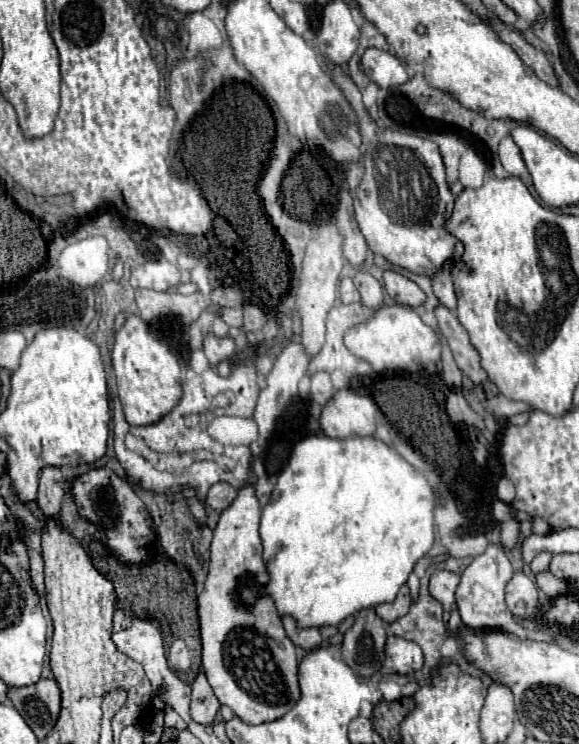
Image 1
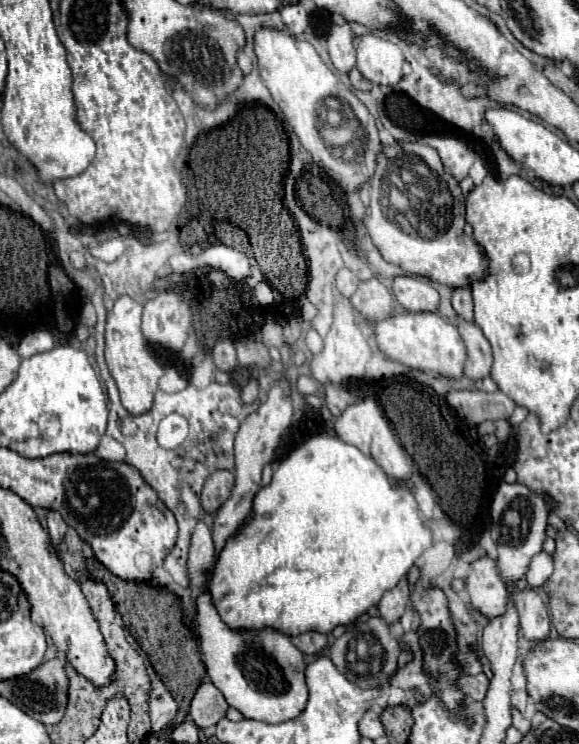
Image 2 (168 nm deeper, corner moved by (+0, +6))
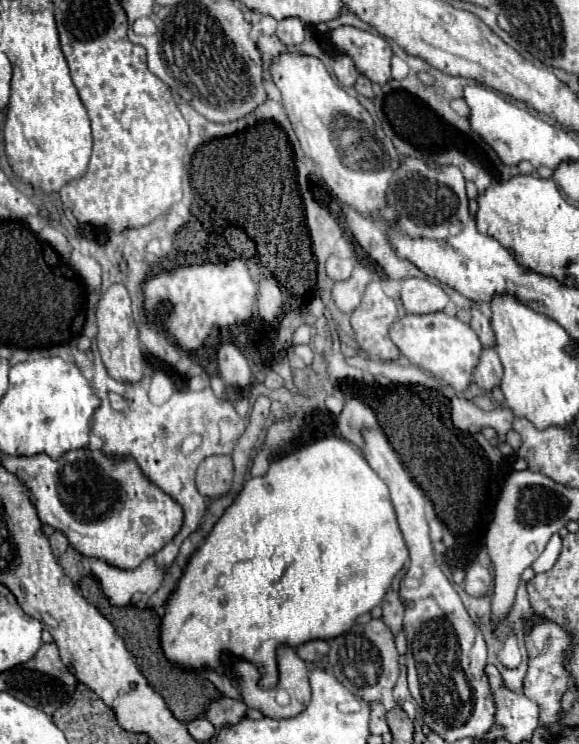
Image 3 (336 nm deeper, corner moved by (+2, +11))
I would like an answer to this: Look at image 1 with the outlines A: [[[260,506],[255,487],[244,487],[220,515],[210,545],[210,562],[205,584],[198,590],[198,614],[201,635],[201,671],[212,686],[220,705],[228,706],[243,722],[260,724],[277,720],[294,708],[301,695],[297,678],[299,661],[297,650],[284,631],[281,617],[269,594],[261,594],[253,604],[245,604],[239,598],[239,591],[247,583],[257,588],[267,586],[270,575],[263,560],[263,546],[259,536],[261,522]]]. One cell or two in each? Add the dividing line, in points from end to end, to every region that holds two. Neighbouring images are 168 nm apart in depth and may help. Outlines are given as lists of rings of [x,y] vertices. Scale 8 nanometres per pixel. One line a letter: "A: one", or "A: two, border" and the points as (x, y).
A: one

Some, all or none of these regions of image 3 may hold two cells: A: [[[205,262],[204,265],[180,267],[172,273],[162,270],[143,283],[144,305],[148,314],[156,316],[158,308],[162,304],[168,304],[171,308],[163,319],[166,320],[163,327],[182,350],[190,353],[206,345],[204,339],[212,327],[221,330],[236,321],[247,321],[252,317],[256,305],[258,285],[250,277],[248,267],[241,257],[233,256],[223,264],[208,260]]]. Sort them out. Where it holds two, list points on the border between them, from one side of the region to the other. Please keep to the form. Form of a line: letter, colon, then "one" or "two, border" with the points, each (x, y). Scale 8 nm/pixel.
A: one

